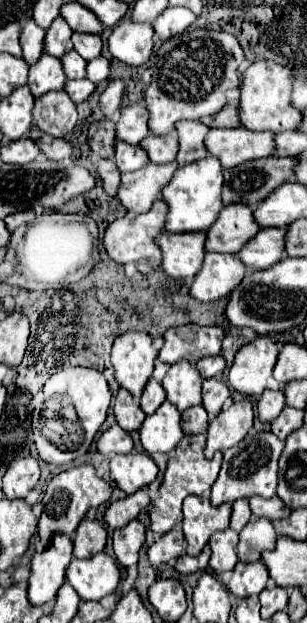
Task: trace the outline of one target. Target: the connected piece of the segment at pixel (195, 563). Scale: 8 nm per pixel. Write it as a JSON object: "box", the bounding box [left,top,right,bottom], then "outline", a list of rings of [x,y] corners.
{"box":[175,547,211,575],"outline":[[[205,547],[201,555],[197,557],[191,557],[191,555],[181,555],[181,559],[175,561],[175,569],[183,575],[191,575],[191,573],[197,573],[197,571],[203,571],[209,563],[209,557],[211,557],[211,549]]]}

